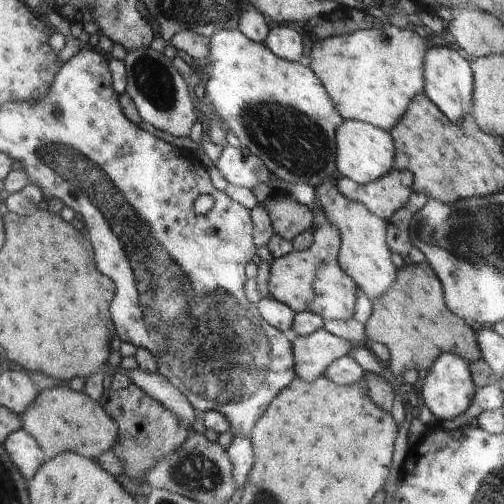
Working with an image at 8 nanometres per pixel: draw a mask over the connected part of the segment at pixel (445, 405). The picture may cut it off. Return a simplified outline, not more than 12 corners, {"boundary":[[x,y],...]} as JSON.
{"boundary":[[444,353],[420,400],[441,423],[464,415],[476,390],[468,365]]}

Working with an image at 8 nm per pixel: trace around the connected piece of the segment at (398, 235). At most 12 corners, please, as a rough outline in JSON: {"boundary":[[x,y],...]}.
{"boundary":[[424,194],[410,200],[387,220],[387,245],[407,265],[424,262],[412,244],[410,220],[424,204]]}

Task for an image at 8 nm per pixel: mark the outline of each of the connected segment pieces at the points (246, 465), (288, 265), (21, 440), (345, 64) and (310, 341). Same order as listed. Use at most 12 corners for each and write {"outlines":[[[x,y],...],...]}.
{"outlines":[[[233,433],[225,449],[235,487],[242,491],[252,470],[250,437]],[[338,228],[269,264],[269,295],[294,313],[350,320],[358,288]],[[24,430],[12,433],[4,447],[25,480],[46,460]],[[423,33],[322,39],[306,63],[343,120],[389,131],[424,92]],[[324,328],[291,340],[298,379],[312,383],[355,346]]]}

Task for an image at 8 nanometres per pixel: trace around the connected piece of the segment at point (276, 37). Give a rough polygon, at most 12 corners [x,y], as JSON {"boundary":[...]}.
{"boundary":[[270,25],[263,44],[278,58],[305,62],[302,38]]}

